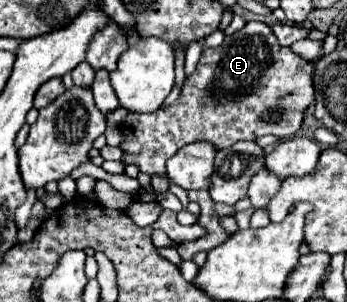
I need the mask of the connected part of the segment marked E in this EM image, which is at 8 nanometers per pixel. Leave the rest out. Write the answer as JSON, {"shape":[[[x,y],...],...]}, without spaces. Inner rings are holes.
{"shape":[[[247,22],[233,36],[225,36],[221,46],[203,50],[195,72],[185,78],[183,92],[173,104],[161,106],[157,112],[151,114],[129,112],[125,116],[119,126],[123,134],[119,148],[125,150],[123,164],[135,164],[145,174],[167,176],[166,162],[169,156],[173,156],[181,146],[191,142],[209,142],[217,150],[223,150],[239,140],[257,140],[265,134],[273,134],[277,138],[291,138],[301,128],[307,106],[315,100],[311,80],[313,70],[315,66],[311,62],[305,62],[289,48],[279,46],[267,24]]]}

